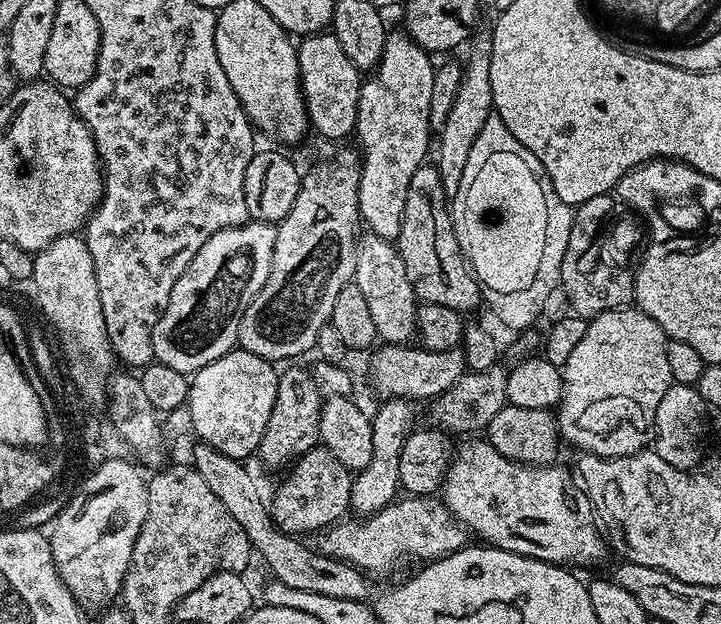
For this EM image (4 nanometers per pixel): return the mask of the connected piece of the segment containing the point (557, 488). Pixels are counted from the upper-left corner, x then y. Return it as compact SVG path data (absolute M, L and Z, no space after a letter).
M480 440L474 441L469 448L462 449L457 456L455 453L451 457L448 471L444 473L442 503L452 511L453 518L463 524L471 535L473 532L480 539L477 541L507 552L561 566L598 563L604 556L604 540L600 537L601 525L587 491L578 486L573 473L568 473L564 468L556 468L557 466L519 464L516 460L498 454L492 444Z

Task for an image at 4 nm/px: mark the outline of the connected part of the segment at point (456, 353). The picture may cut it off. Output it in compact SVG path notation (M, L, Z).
M392 342L380 347L384 348L377 347L371 353L373 356L368 364L368 384L380 395L381 401L390 399L407 401L410 396L438 397L454 382L458 382L458 378L466 371L463 351L456 346L446 352L430 352L418 346L396 348L400 346Z

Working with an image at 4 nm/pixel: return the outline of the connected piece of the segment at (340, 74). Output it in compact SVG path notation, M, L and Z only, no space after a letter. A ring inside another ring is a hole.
M331 31L303 37L296 49L300 67L300 88L304 91L311 127L328 140L344 140L356 130L362 72L346 58L342 44Z

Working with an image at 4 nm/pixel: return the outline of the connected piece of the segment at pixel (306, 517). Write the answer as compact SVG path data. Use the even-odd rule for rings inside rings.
M317 446L304 452L296 457L288 470L288 477L272 496L272 504L270 500L270 519L279 531L295 537L304 534L300 532L319 533L335 525L343 517L340 515L349 511L354 476L329 448Z

